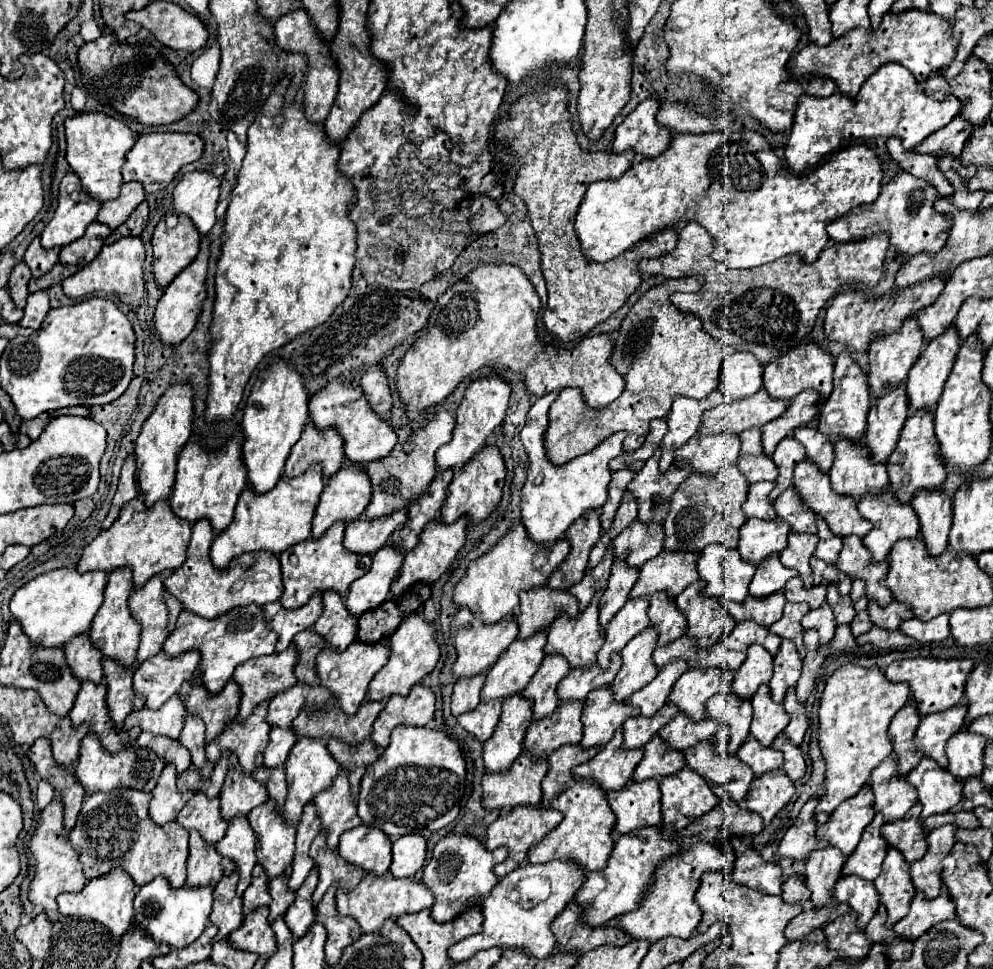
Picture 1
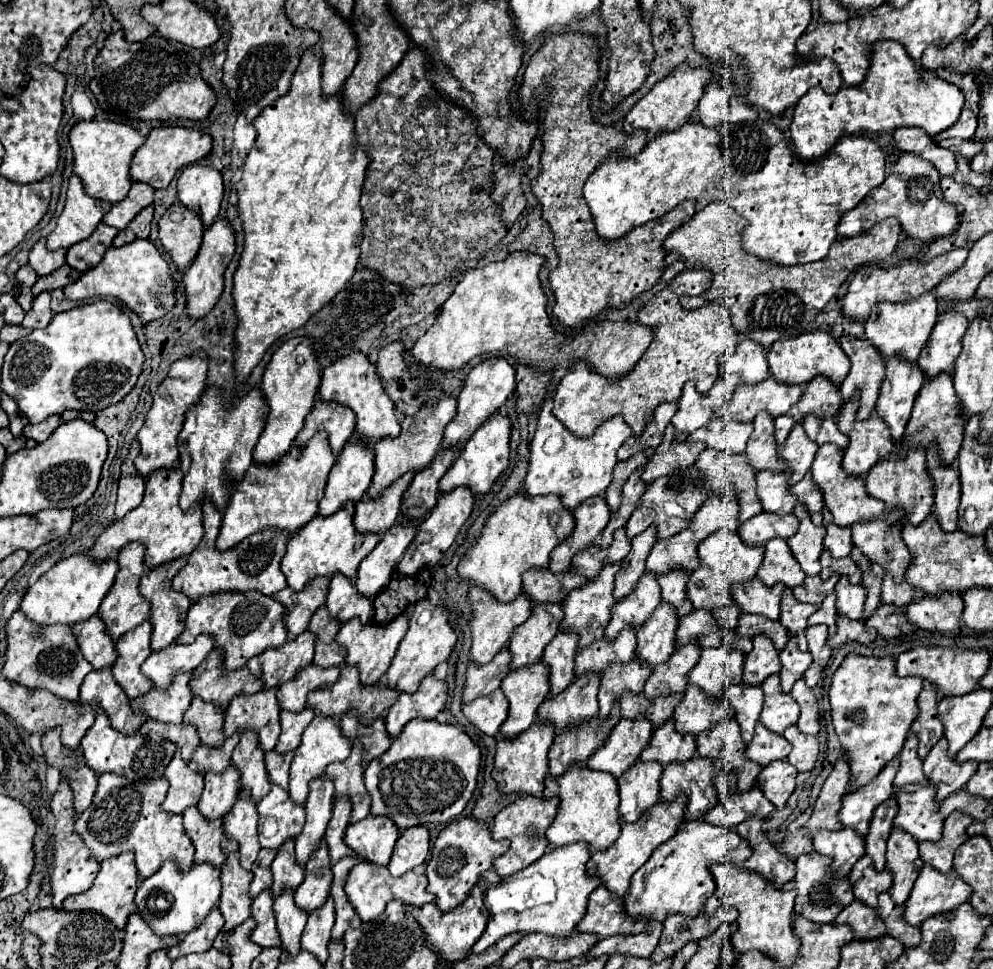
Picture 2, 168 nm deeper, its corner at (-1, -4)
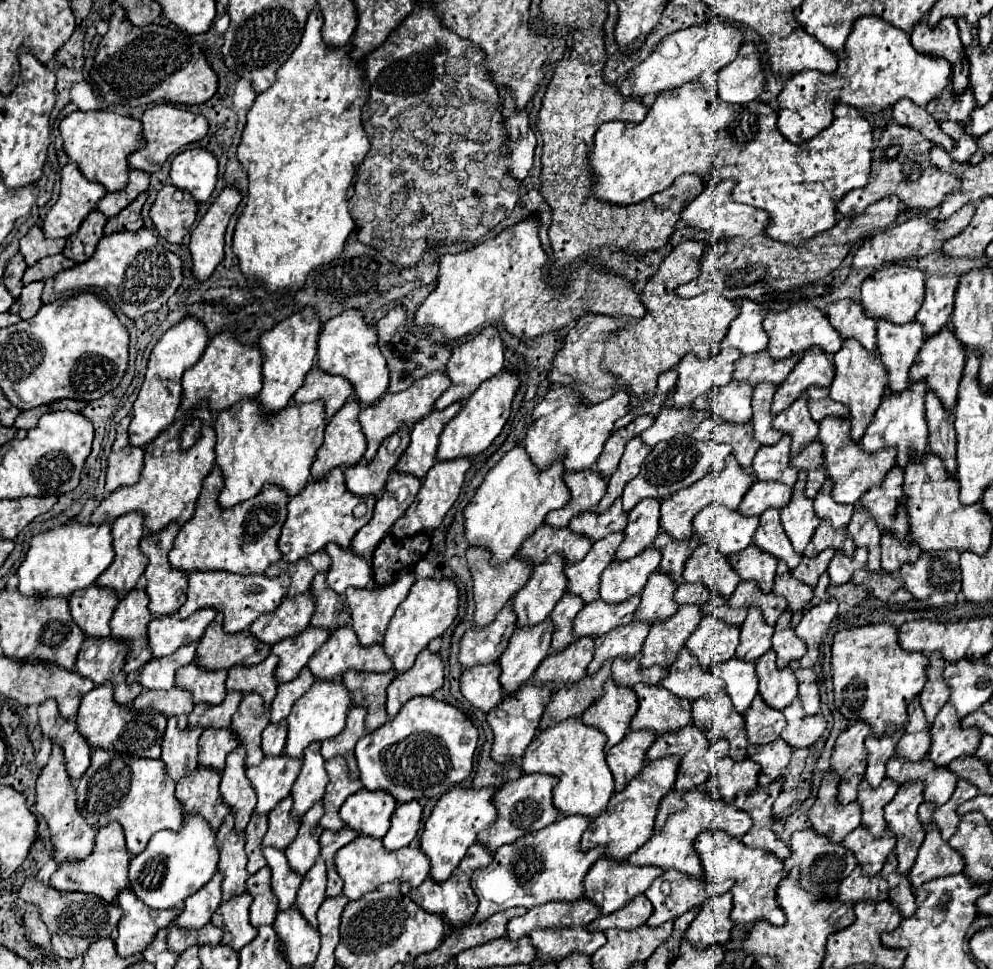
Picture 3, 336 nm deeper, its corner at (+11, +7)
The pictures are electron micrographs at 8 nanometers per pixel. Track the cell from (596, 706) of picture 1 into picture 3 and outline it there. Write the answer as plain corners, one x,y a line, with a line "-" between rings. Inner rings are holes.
633,621
595,639
595,655
589,663
587,673
593,675
609,657
625,657
631,659
641,653
645,637
649,633
649,625
645,621

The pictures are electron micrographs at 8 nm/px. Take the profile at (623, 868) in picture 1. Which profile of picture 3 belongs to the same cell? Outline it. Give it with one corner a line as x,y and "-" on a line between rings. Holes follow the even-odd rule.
663,757
647,761
647,765
639,771
639,775
633,777
633,781
629,781
629,785
623,791
611,795
607,809
591,821
591,825
583,833
581,849
589,851
597,845
607,845
605,855
613,859
625,859
635,849
639,849
639,845
643,845
653,833
659,801
669,793
669,789
673,789
679,763
681,757

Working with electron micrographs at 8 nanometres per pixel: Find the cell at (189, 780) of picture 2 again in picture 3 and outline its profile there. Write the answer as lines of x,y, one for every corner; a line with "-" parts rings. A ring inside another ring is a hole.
171,717
163,737
161,759
167,767
167,773
173,781
179,781
191,769
197,769
197,739
201,737
203,727
179,729
177,719

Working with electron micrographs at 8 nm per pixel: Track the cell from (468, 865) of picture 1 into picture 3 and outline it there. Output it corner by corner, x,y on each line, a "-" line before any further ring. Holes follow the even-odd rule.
451,787
433,807
429,819
425,821
423,835
421,835
421,849
431,859
431,879
445,881
453,873
453,869
459,865
459,861
465,857
469,845
477,841
477,835
481,829
491,825
497,817
497,809
493,805
493,793
495,787
483,787
483,789
471,789
471,787

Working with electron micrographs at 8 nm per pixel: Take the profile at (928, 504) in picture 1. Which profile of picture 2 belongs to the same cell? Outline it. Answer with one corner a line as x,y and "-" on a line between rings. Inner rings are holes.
927,456
927,472
933,482
933,516
943,532
957,530
957,506
959,506
959,472
951,468
939,468
935,456

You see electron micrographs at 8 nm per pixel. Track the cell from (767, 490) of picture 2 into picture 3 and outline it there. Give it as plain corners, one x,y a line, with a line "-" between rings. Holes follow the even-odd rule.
783,435
775,445
763,445
755,459
753,459
753,471
757,479
761,481
783,481
785,485
793,487
797,481
797,469
791,465
789,455
791,437

